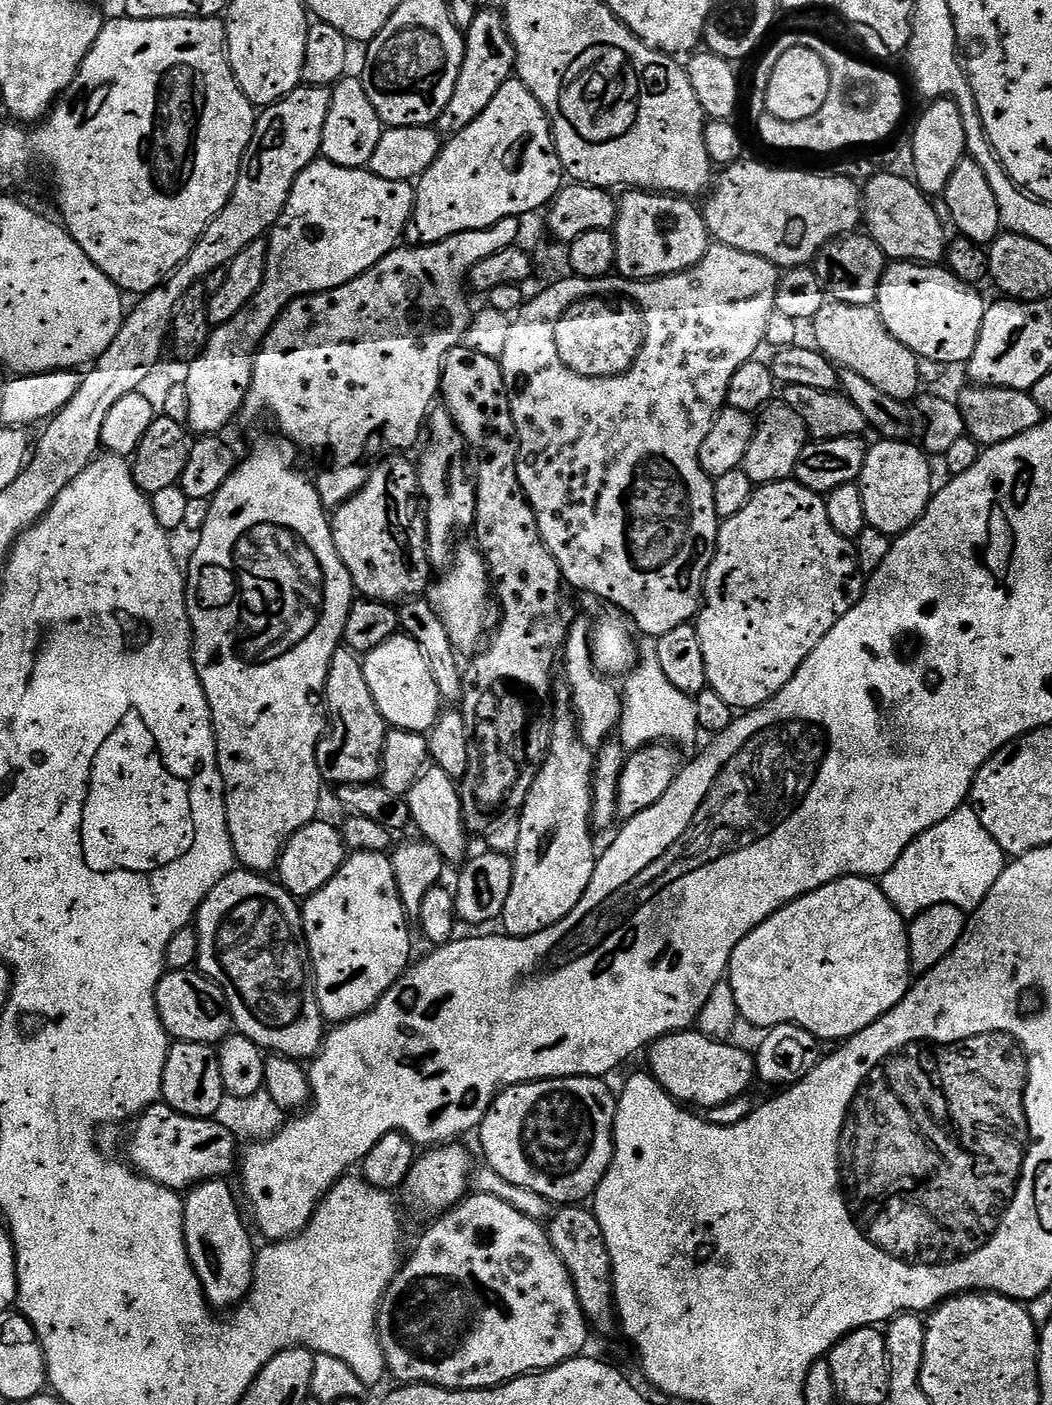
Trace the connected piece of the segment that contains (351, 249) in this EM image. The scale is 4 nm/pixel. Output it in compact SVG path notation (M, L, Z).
M317 158L310 166L306 166L306 170L302 170L302 174L298 174L278 222L266 237L266 274L258 294L254 294L254 298L250 298L250 302L246 302L246 306L242 306L242 310L230 318L230 322L215 325L211 329L202 354L190 361L188 373L182 377L190 428L197 437L223 433L223 428L235 418L236 412L238 416L243 409L244 399L252 385L252 364L256 361L256 353L260 351L260 345L264 343L276 319L300 296L329 292L331 288L366 274L366 270L382 262L382 258L393 252L405 239L415 205L416 190L409 181L378 178L367 167L347 168Z

